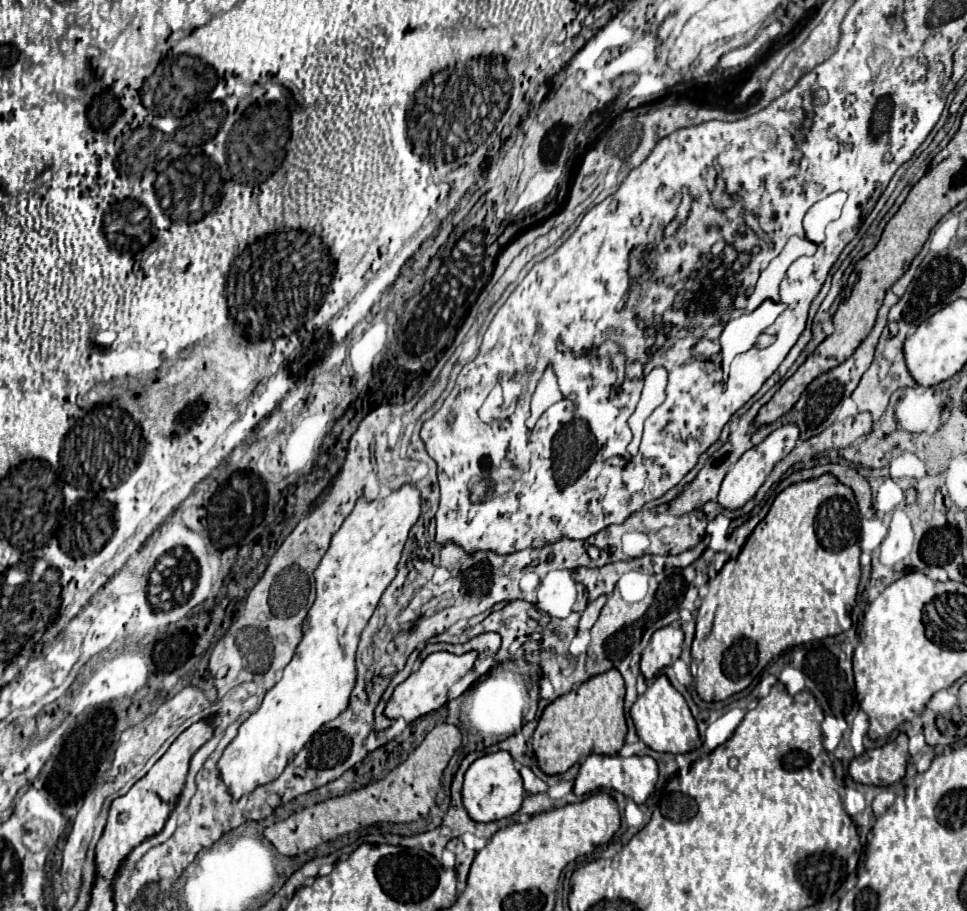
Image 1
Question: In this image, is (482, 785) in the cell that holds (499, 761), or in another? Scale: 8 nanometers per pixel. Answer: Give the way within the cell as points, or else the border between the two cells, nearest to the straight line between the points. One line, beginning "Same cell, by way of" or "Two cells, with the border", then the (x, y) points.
Same cell, by way of (482, 769)

